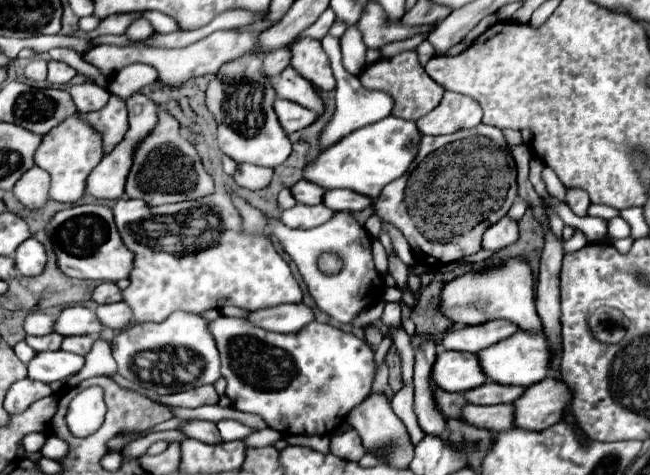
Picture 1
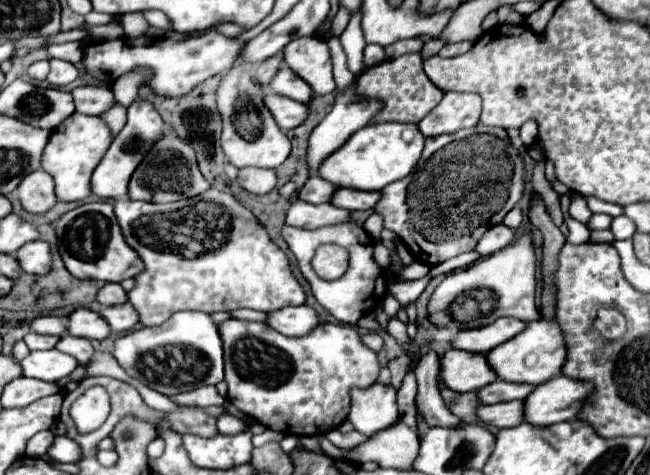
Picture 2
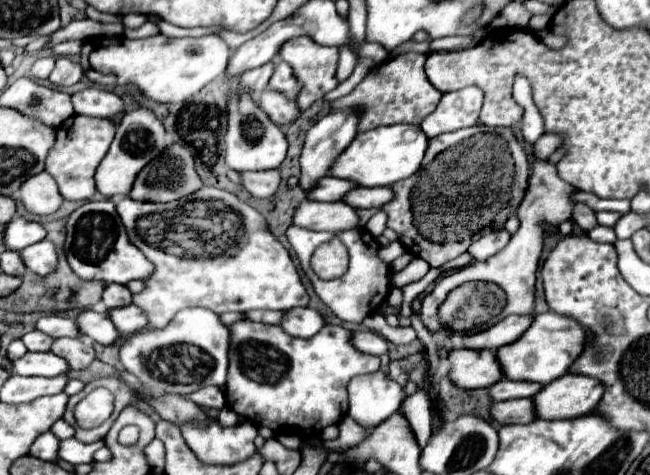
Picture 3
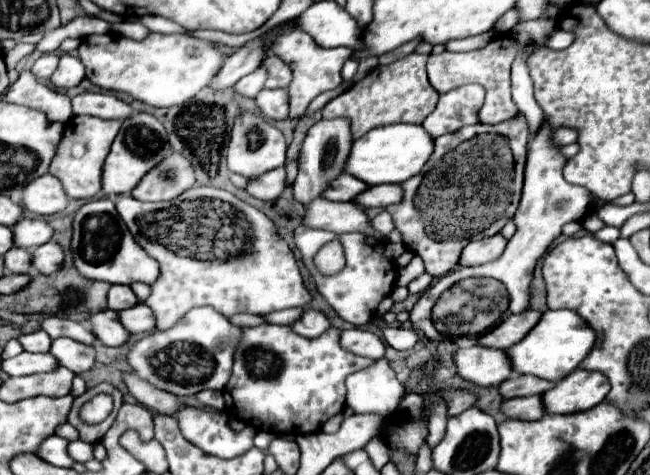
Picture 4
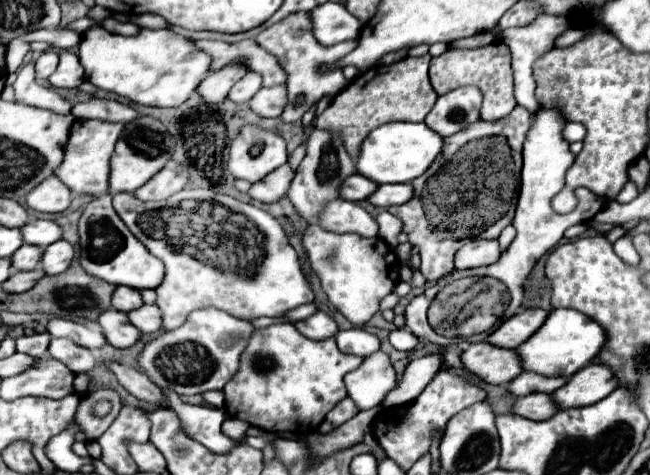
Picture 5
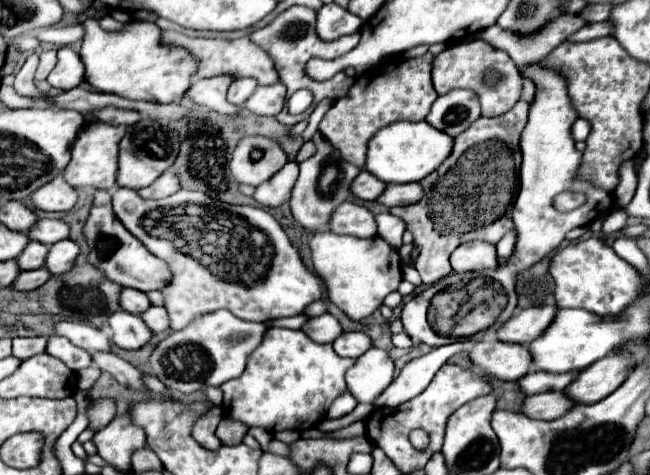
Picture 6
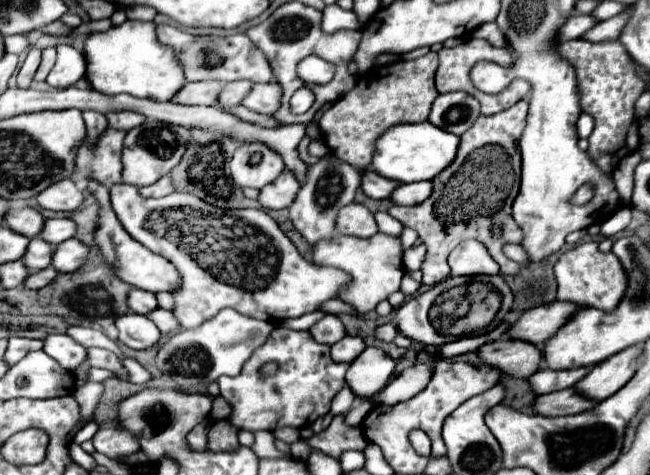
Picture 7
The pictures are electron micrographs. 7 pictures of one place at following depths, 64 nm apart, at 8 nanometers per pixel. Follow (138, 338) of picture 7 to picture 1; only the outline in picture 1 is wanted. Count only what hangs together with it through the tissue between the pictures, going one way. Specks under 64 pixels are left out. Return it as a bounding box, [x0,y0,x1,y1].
[54,306,102,336]

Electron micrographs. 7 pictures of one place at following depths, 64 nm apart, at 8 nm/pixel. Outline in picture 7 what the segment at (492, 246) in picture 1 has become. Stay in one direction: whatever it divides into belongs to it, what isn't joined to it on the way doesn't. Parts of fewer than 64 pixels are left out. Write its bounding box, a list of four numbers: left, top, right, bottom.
[448,240,498,276]

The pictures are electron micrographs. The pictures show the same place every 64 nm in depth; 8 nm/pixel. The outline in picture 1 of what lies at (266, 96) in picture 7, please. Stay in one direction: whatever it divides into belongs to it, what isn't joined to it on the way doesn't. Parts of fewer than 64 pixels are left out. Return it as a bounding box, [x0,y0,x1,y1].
[274,98,318,134]

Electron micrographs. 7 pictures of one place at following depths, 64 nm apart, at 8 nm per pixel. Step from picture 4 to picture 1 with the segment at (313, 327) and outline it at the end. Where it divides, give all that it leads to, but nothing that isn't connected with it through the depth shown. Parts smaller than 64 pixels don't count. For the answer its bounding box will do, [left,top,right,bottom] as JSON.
[246,302,314,334]

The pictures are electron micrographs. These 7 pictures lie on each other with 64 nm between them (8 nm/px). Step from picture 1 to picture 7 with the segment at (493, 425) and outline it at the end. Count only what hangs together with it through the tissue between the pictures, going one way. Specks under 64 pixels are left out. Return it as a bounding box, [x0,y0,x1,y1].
[532,388,596,418]

